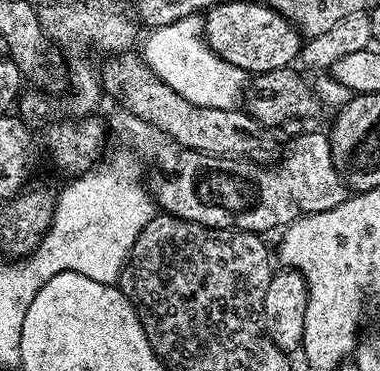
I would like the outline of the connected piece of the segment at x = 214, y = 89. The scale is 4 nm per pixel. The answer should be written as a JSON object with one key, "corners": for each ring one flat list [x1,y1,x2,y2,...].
{"corners":[[183,16,173,24,162,24,151,29,144,44,144,61,162,82,166,82,186,102,203,108,234,108,241,103,242,93,249,83,249,73,238,66,230,66,204,40,204,16]]}

